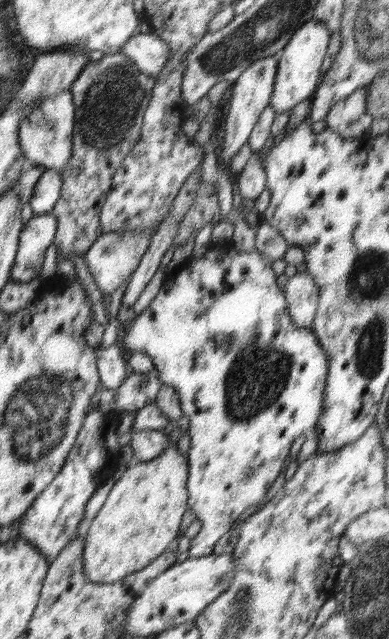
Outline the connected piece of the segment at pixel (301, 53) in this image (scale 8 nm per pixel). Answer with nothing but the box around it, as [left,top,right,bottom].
[269,19,330,113]

